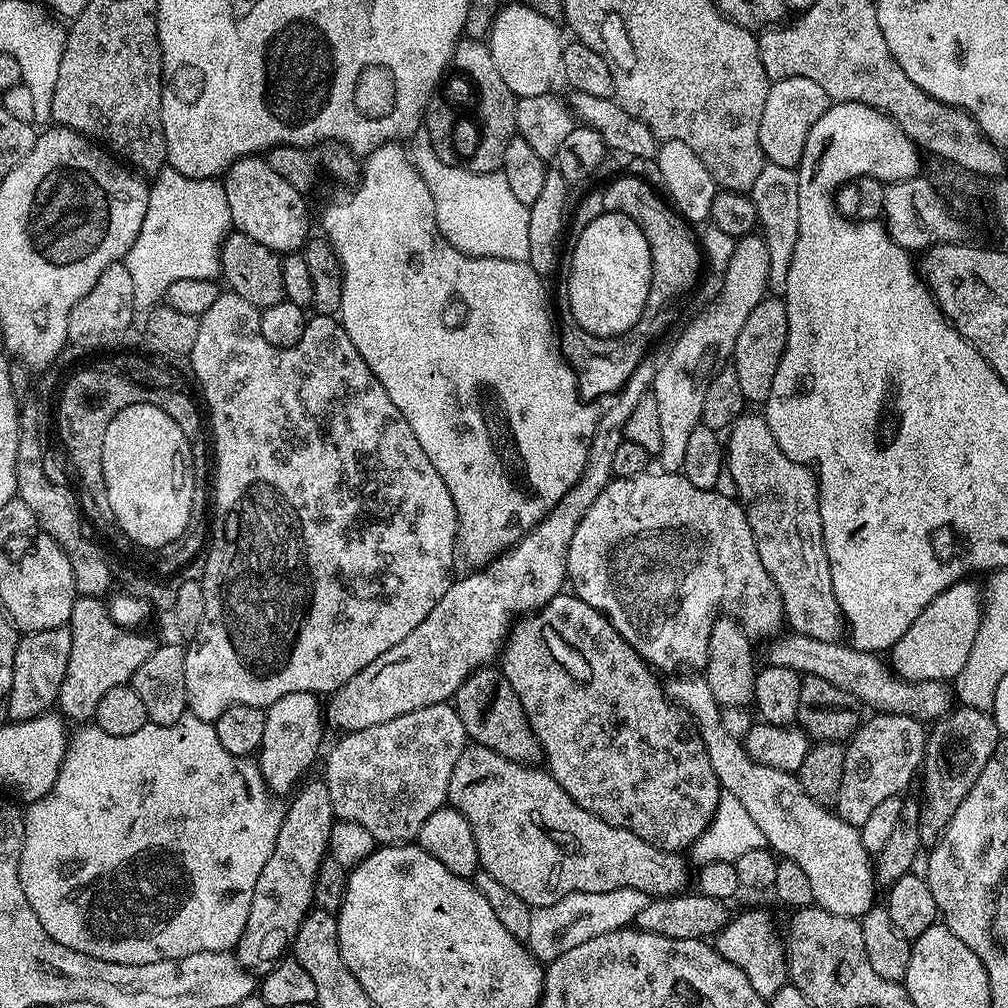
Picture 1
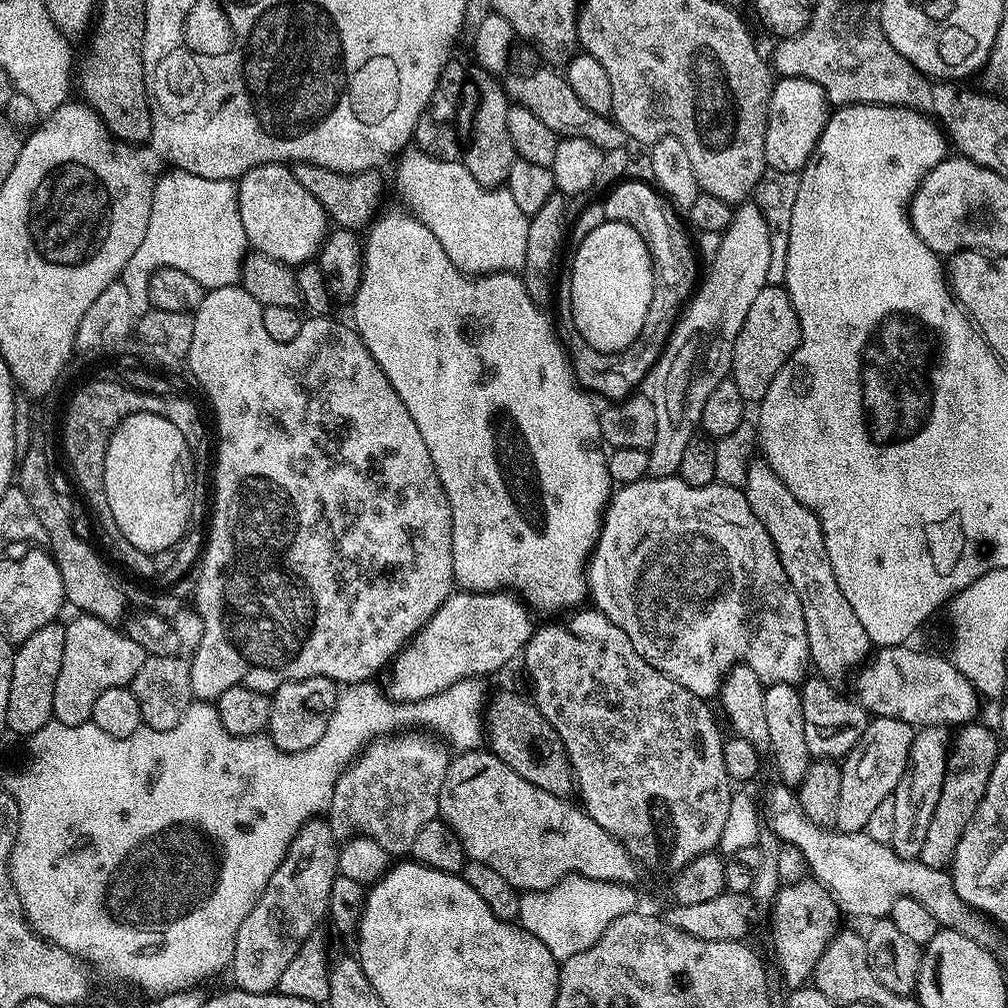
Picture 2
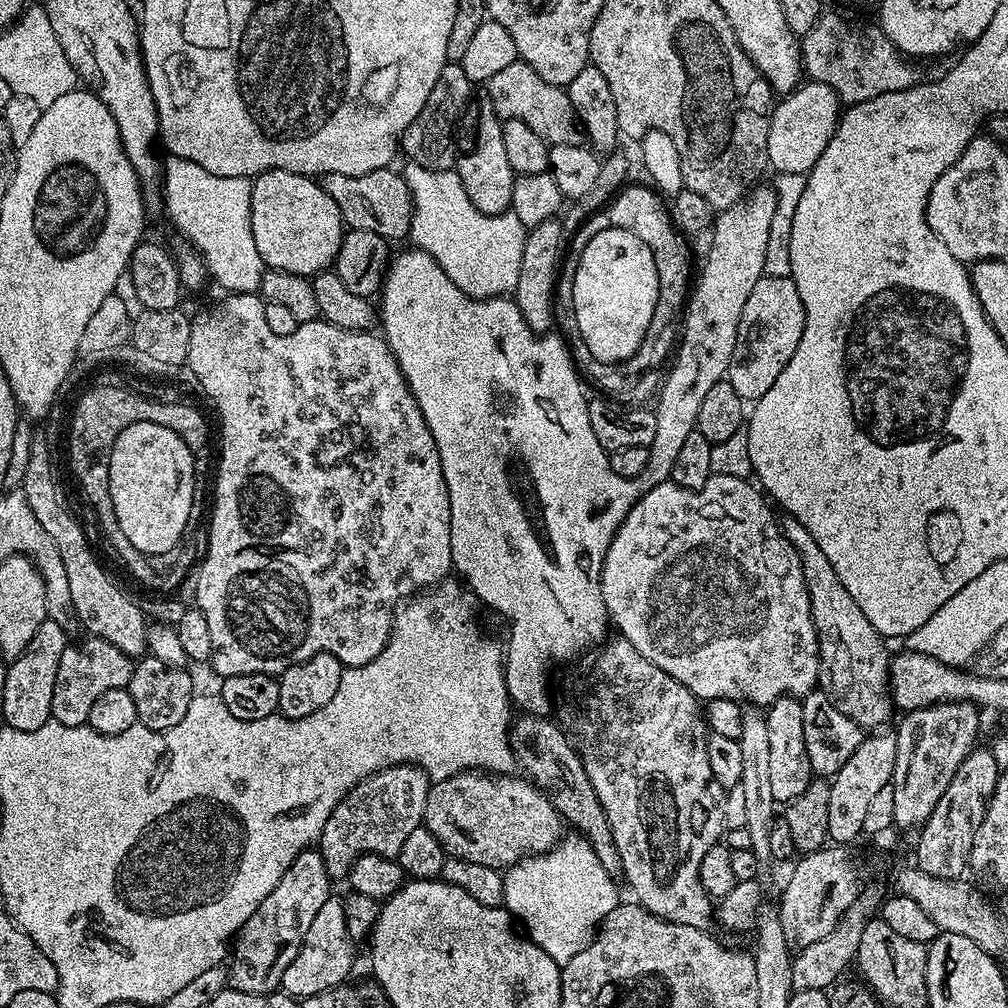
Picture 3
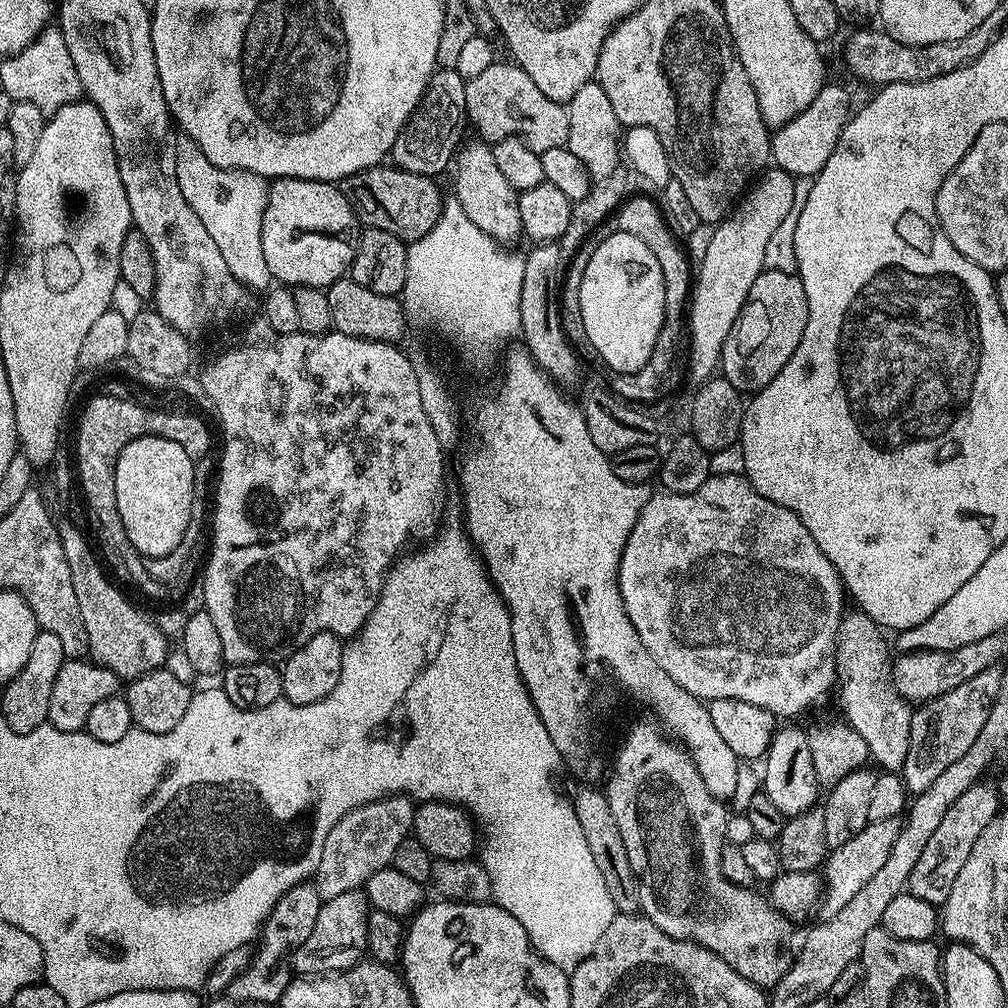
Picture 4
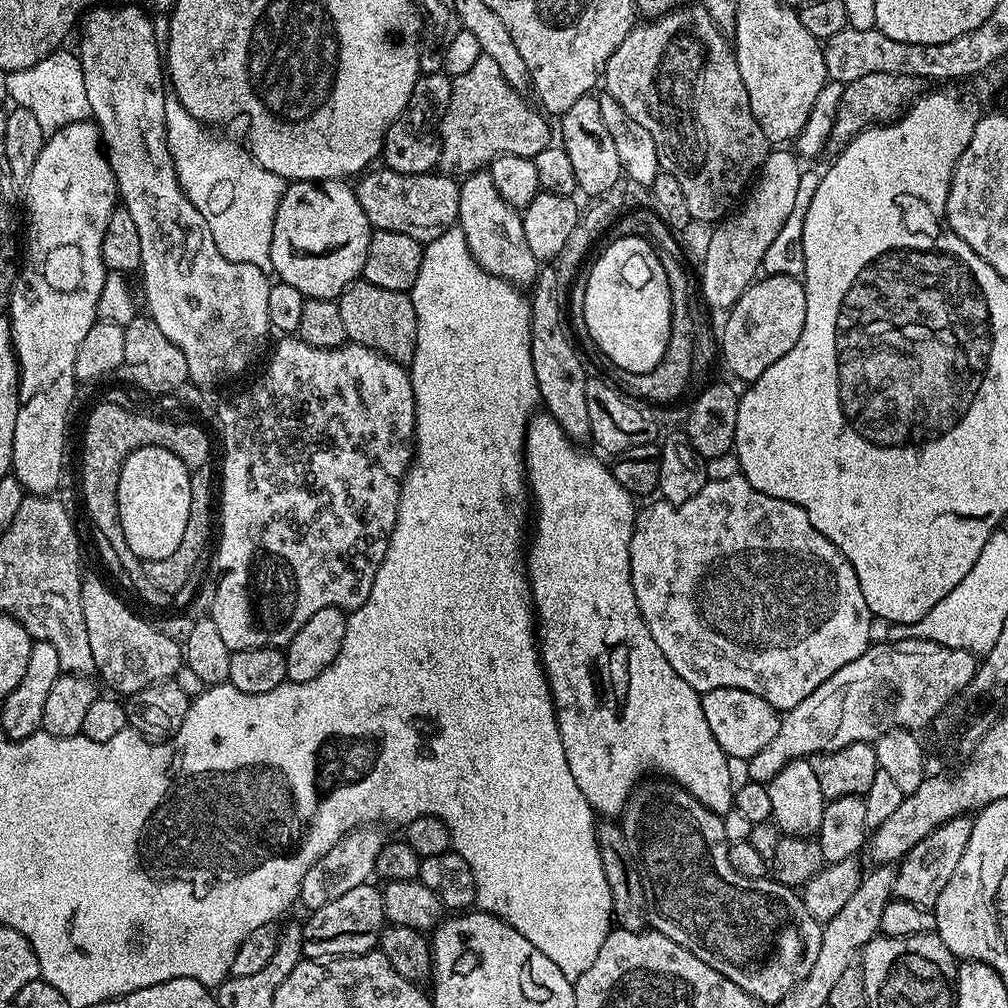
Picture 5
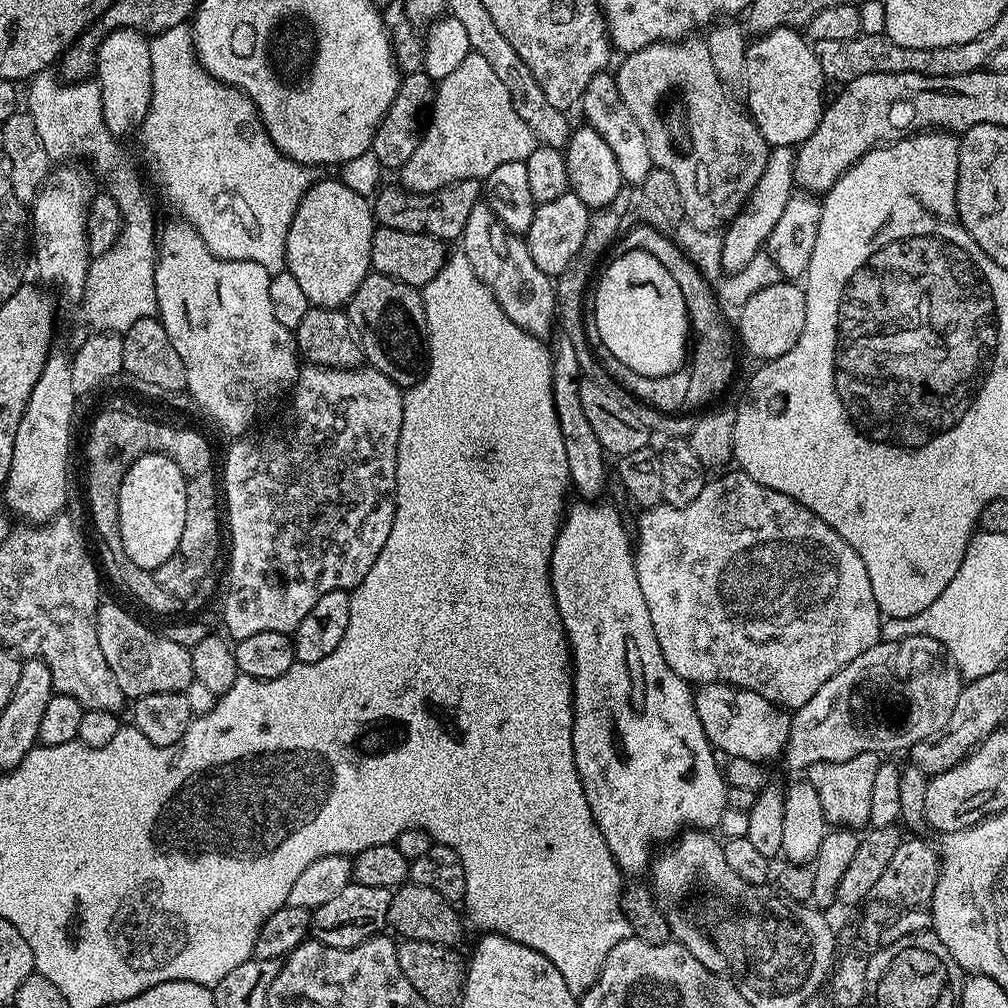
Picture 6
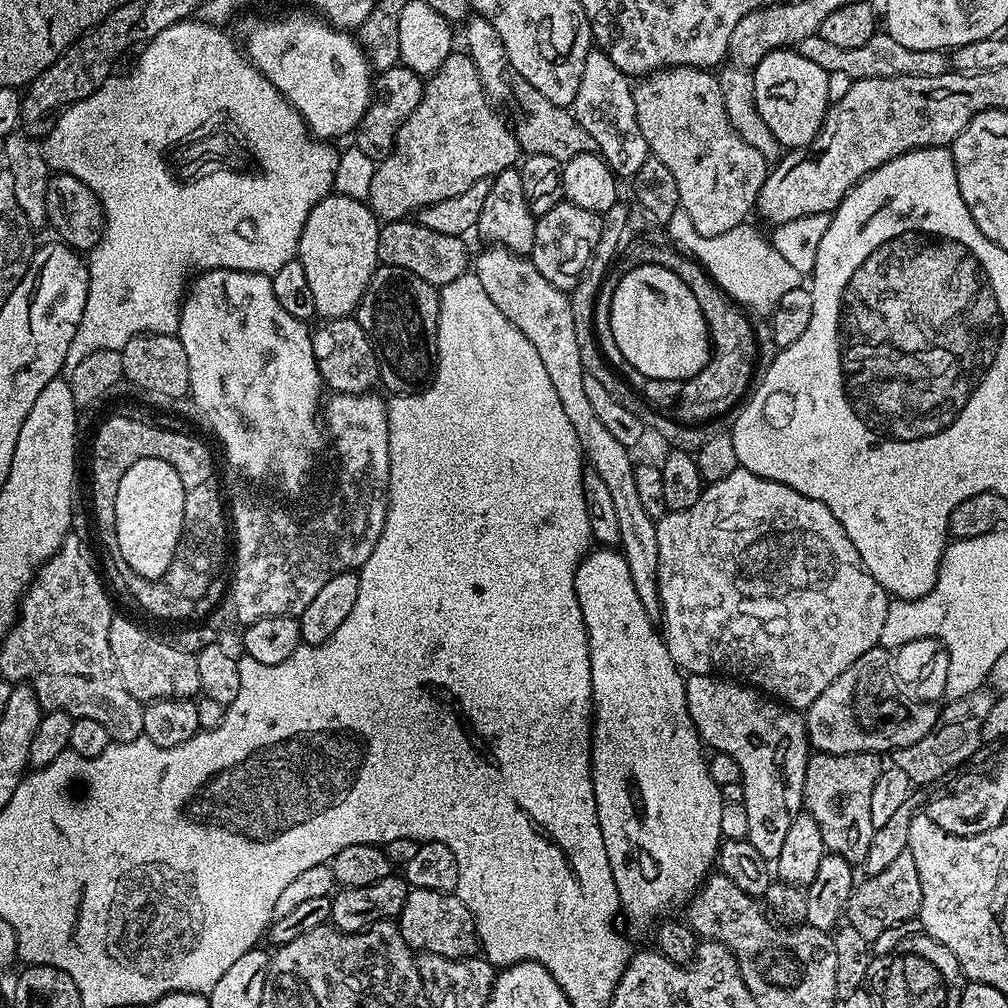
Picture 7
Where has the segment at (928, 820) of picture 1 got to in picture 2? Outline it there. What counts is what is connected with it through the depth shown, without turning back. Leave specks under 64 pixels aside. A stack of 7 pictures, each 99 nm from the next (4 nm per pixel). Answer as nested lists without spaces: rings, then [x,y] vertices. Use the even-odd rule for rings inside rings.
[[[973,722],[963,725],[957,731],[960,733],[957,736],[955,733],[954,739],[951,741],[948,753],[948,772],[945,773],[944,781],[942,782],[942,794],[938,794],[938,806],[934,806],[934,814],[930,818],[930,826],[926,830],[926,842],[922,842],[922,850],[918,857],[921,862],[931,868],[944,868],[951,865],[952,854],[964,833],[965,826],[970,822],[970,818],[986,790],[986,782],[990,778],[990,770],[994,766],[996,755],[1000,753],[1001,745],[999,743],[996,744],[996,740],[998,741],[997,733],[993,729],[992,733],[986,725],[980,723]]]

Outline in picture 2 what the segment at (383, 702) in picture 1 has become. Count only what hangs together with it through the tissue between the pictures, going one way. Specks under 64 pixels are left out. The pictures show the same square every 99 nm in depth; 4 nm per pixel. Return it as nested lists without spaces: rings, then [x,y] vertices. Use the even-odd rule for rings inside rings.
[[[508,590],[453,591],[391,661],[387,695],[396,702],[436,696],[459,680],[488,676],[519,657],[534,631],[529,605]]]

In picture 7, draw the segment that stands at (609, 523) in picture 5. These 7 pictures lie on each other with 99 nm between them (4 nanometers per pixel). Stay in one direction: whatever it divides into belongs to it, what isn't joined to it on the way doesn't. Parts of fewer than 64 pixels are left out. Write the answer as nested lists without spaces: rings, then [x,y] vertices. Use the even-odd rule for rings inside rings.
[[[600,546],[589,551],[576,568],[576,597],[582,610],[582,618],[588,635],[590,650],[590,682],[592,683],[592,789],[594,802],[598,810],[598,826],[602,830],[602,842],[606,846],[606,858],[610,858],[610,870],[614,874],[614,886],[618,890],[620,912],[632,924],[644,928],[647,924],[655,925],[661,918],[672,914],[675,908],[683,909],[691,901],[693,895],[700,891],[700,885],[708,879],[720,855],[722,839],[722,806],[724,800],[720,793],[720,785],[710,778],[708,760],[700,753],[702,741],[696,733],[694,722],[690,718],[690,710],[686,702],[686,680],[674,658],[670,658],[670,650],[666,650],[664,637],[654,629],[653,620],[646,614],[646,606],[638,598],[638,590],[634,590],[634,578],[630,578],[630,566],[626,566],[623,551],[612,546]]]

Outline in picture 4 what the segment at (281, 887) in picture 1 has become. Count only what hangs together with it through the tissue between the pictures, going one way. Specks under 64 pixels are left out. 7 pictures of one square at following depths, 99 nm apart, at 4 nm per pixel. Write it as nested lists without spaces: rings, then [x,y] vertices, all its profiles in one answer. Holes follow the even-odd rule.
[[[312,882],[296,884],[290,890],[286,890],[282,898],[278,898],[274,910],[270,910],[263,928],[260,929],[250,966],[246,966],[246,970],[242,970],[242,974],[238,974],[234,982],[230,982],[227,999],[238,1002],[262,1002],[266,1006],[279,1005],[286,986],[294,979],[294,954],[298,946],[306,942],[310,930],[314,930],[321,903],[318,890]]]

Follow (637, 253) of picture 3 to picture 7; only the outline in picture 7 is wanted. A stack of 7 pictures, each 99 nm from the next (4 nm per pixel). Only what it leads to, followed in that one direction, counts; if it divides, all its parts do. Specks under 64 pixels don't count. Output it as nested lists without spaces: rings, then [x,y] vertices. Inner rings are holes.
[[[643,264],[627,272],[618,282],[606,328],[612,331],[612,344],[622,352],[628,368],[646,374],[646,378],[683,382],[701,372],[714,352],[713,341],[712,344],[708,341],[704,308],[702,301],[690,294],[690,286],[686,286],[674,270]]]

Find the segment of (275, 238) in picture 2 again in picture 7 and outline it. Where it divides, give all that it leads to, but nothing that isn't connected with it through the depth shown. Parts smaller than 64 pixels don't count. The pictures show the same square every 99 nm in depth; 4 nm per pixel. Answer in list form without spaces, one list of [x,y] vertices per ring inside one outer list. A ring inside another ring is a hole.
[[[329,194],[310,210],[296,254],[302,270],[306,270],[306,283],[314,294],[314,306],[321,317],[342,318],[355,313],[378,267],[379,233],[380,224],[365,201]]]

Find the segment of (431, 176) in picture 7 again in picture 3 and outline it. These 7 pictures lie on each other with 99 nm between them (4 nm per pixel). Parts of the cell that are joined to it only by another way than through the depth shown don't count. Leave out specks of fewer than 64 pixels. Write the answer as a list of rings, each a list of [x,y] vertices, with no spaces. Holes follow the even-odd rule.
[[[517,58],[512,65],[503,67],[488,80],[486,89],[486,98],[494,106],[501,121],[526,122],[526,126],[530,126],[530,130],[534,130],[534,134],[538,134],[538,138],[542,138],[550,146],[581,143],[580,121],[576,119],[576,111],[567,91],[561,85],[538,78],[536,71],[523,60]]]

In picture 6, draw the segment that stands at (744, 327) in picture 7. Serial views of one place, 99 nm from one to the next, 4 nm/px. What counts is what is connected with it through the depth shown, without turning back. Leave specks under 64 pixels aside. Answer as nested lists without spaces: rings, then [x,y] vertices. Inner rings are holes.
[[[638,224],[627,229],[621,235],[618,244],[624,250],[642,250],[654,254],[654,258],[658,258],[658,262],[662,262],[662,266],[670,270],[674,282],[678,282],[678,290],[682,290],[682,298],[686,302],[688,326],[694,333],[694,339],[690,344],[690,367],[686,372],[690,378],[687,407],[703,409],[711,405],[716,402],[711,400],[718,399],[731,386],[732,379],[736,376],[736,348],[738,352],[737,333],[724,317],[725,309],[716,294],[713,281],[704,277],[699,266],[692,262],[671,235],[654,230],[650,224]]]

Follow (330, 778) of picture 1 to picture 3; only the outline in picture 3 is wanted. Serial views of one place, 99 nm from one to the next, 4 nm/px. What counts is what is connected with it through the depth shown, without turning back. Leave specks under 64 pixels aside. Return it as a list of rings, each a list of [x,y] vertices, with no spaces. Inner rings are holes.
[[[396,764],[393,768],[383,768],[382,771],[366,777],[361,784],[355,784],[340,799],[338,806],[334,806],[330,818],[326,818],[326,826],[318,841],[320,857],[326,862],[326,870],[333,881],[343,881],[350,866],[362,854],[399,857],[402,845],[406,843],[406,837],[424,823],[429,787],[428,776],[414,764]]]

